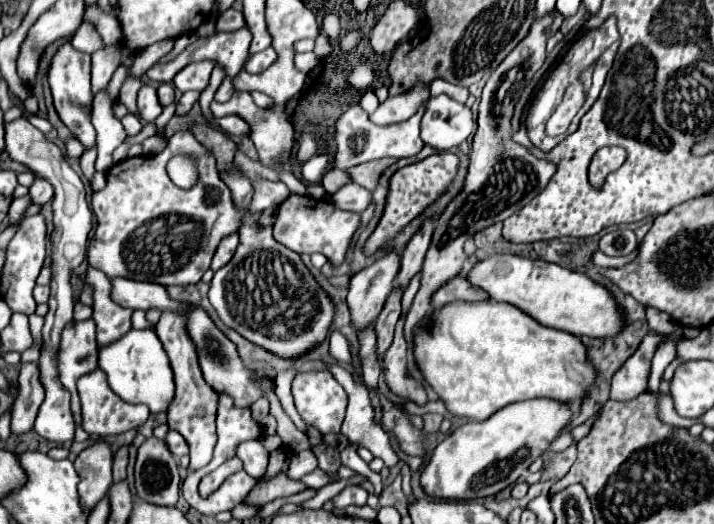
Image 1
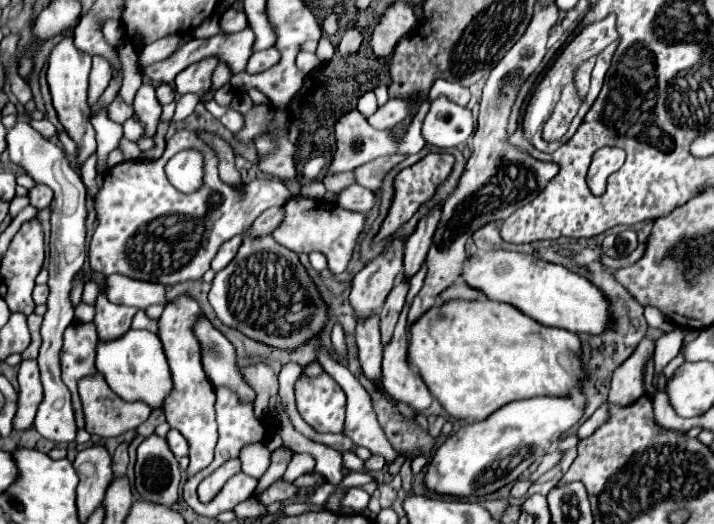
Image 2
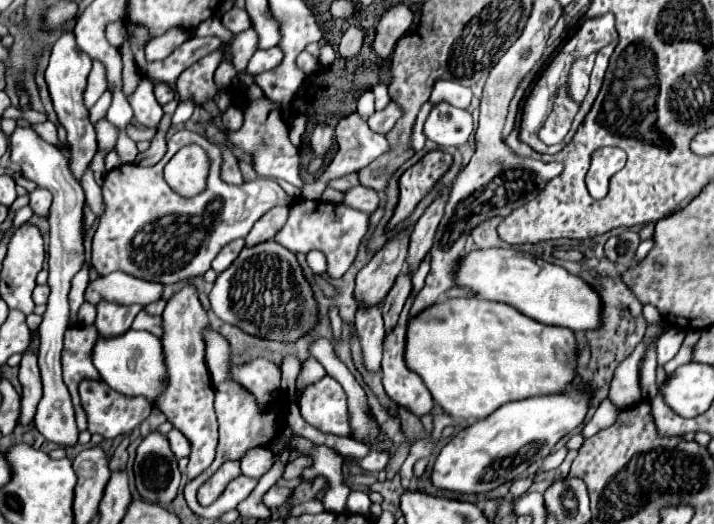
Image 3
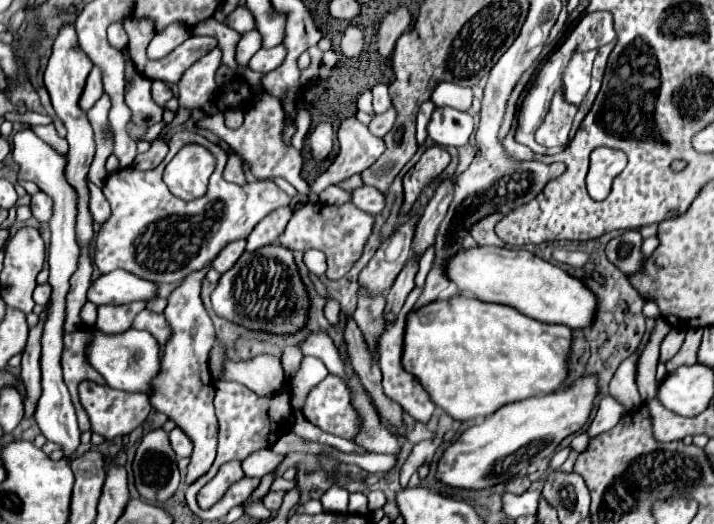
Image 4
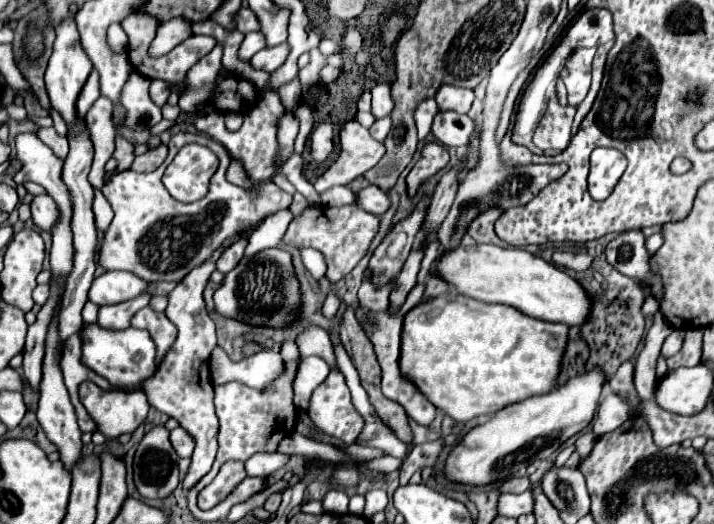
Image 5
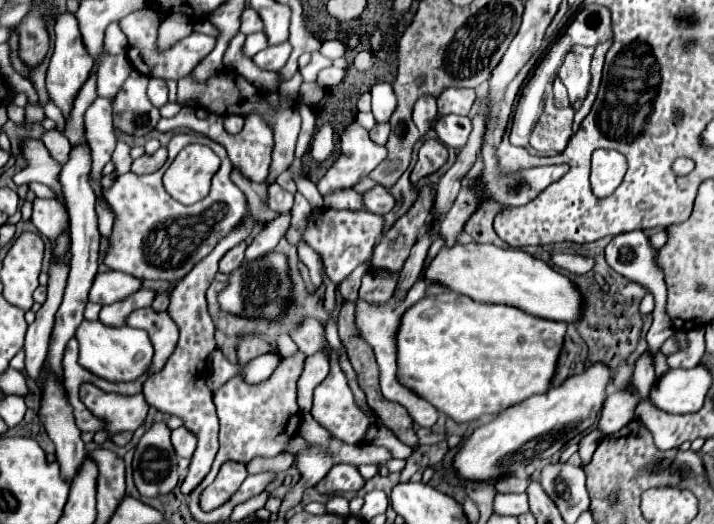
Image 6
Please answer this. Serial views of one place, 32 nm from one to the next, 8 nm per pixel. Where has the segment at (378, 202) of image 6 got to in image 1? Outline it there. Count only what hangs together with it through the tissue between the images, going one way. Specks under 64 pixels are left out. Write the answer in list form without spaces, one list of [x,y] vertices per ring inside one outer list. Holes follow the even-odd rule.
[[[348,182],[338,192],[326,194],[324,200],[328,200],[334,208],[340,210],[362,212],[370,204],[370,192],[366,188],[360,188],[356,182]]]

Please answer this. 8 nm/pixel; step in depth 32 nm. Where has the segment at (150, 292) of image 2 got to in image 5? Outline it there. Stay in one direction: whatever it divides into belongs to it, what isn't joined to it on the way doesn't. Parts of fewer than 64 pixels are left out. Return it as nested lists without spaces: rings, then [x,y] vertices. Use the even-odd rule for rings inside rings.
[[[104,272],[93,281],[88,300],[98,306],[120,304],[146,294],[148,288],[150,284],[146,280],[140,280],[138,276],[132,276],[132,272]]]

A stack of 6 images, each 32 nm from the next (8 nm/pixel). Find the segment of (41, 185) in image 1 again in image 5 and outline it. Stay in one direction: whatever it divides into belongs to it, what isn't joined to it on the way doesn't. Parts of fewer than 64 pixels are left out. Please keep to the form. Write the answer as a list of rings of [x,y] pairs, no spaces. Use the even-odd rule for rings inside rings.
[[[42,194],[42,196],[34,196],[32,200],[32,218],[34,222],[42,228],[42,230],[50,230],[54,220],[56,220],[56,204],[50,196]]]

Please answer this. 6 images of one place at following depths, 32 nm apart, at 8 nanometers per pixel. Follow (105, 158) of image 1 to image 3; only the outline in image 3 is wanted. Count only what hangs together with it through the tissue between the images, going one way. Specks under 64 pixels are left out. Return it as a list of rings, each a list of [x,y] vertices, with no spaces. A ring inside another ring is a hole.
[[[106,118],[98,120],[98,122],[94,124],[94,128],[96,128],[96,138],[98,138],[98,148],[100,148],[102,152],[114,150],[120,130],[118,130],[112,122],[108,122]]]

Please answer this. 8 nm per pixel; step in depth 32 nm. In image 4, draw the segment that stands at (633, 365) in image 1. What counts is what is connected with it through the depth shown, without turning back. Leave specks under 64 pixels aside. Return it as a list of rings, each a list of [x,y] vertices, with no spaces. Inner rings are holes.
[[[638,348],[632,356],[628,356],[616,370],[612,382],[610,382],[610,394],[616,402],[620,402],[628,410],[636,410],[642,404],[638,386],[636,386],[636,366],[640,358],[642,348]]]

